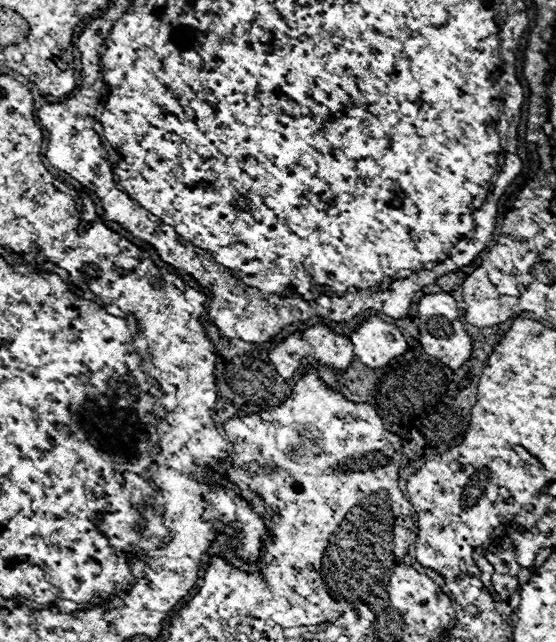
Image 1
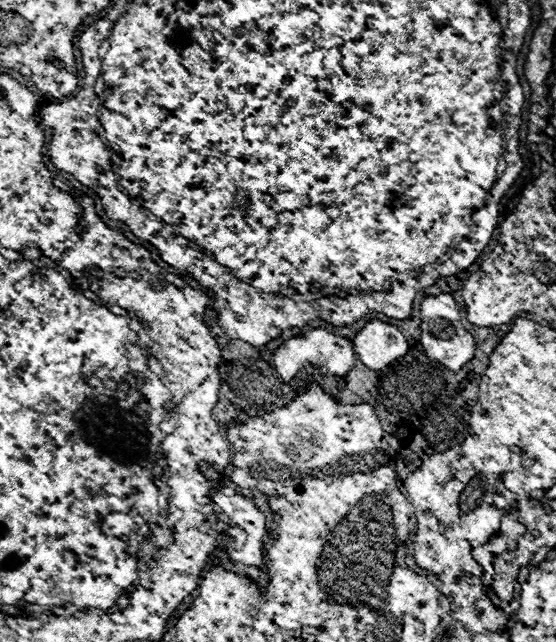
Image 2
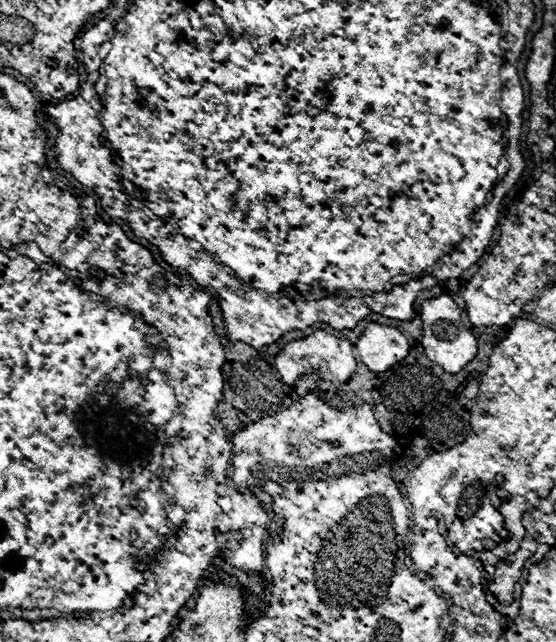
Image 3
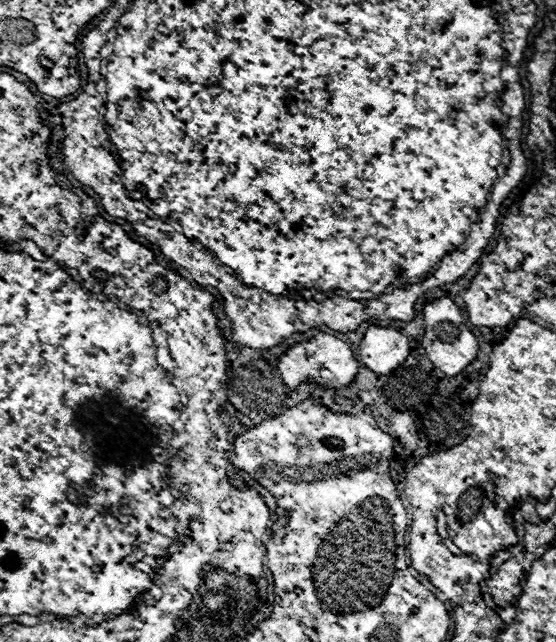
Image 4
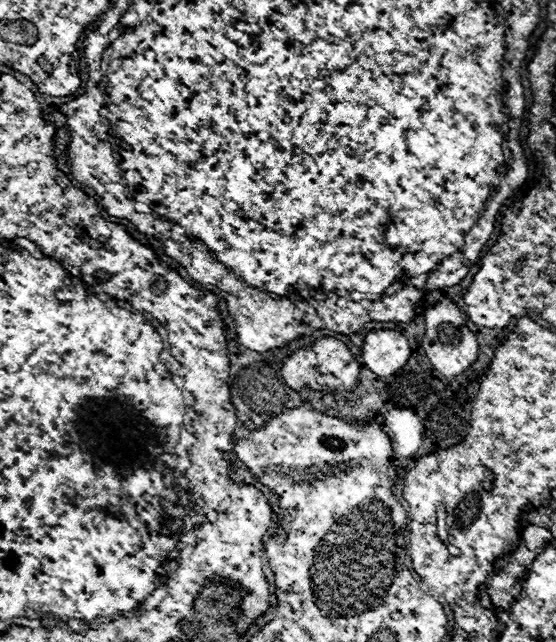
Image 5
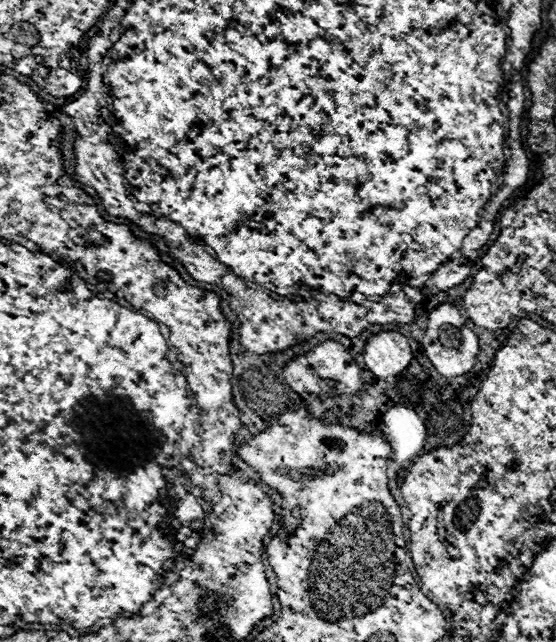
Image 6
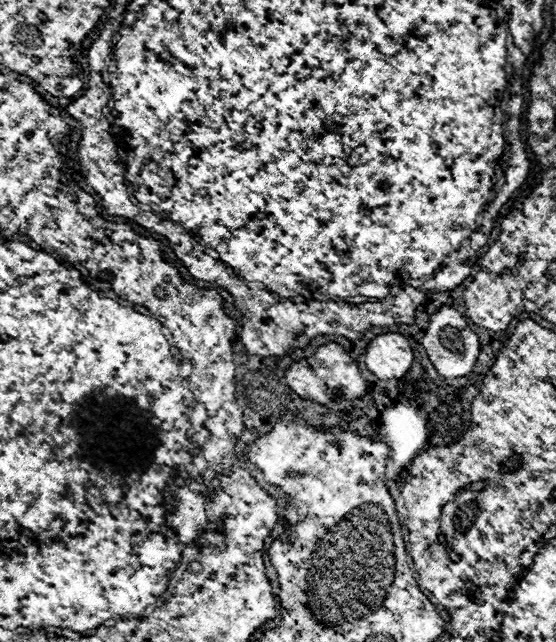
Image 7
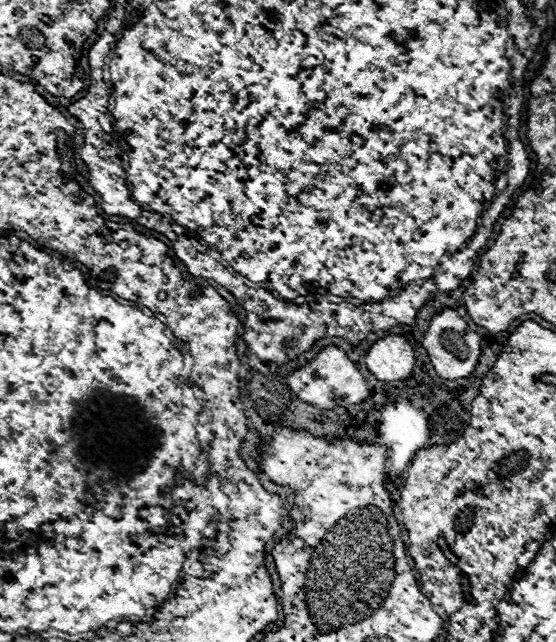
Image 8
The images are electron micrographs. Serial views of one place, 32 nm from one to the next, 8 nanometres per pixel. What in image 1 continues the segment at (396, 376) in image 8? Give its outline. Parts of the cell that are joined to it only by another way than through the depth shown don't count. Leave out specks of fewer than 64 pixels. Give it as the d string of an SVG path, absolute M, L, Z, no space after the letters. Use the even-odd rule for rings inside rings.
M368 316L350 334L350 340L354 344L354 354L370 368L386 366L392 358L406 352L406 338L400 330L378 316Z

